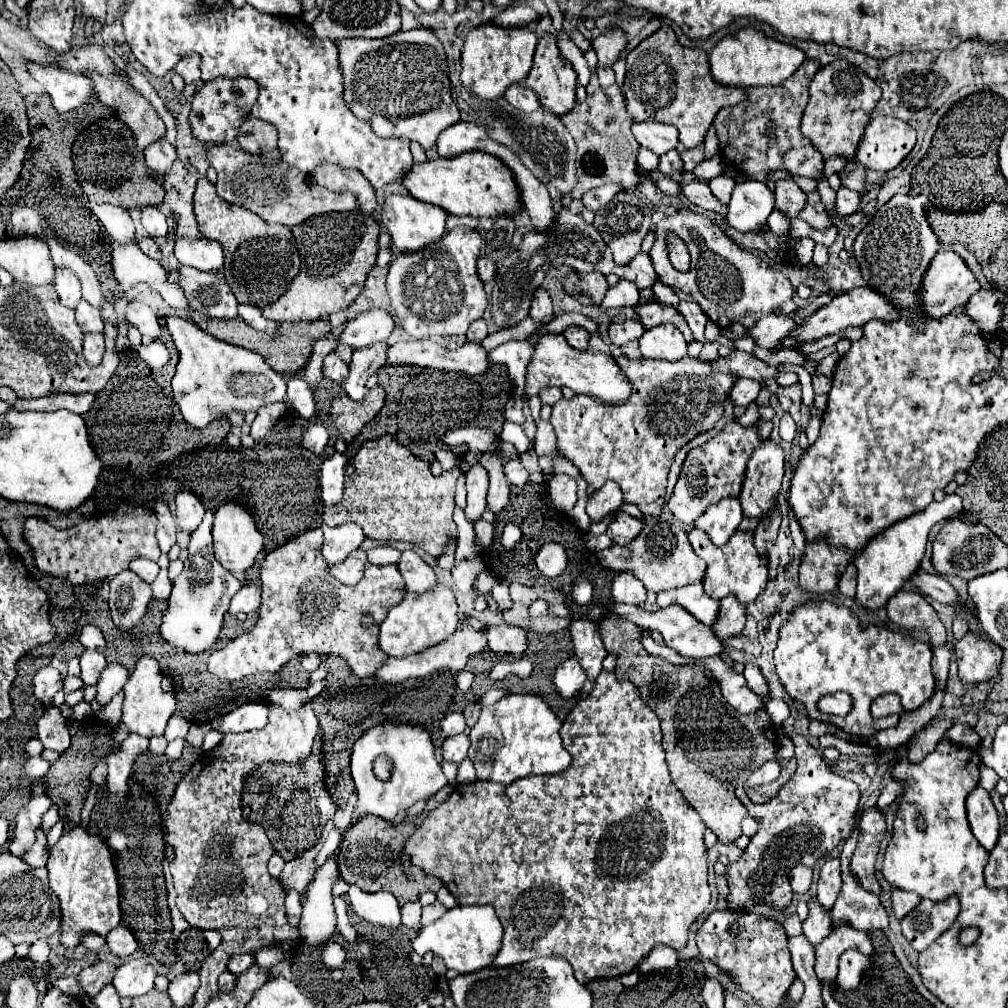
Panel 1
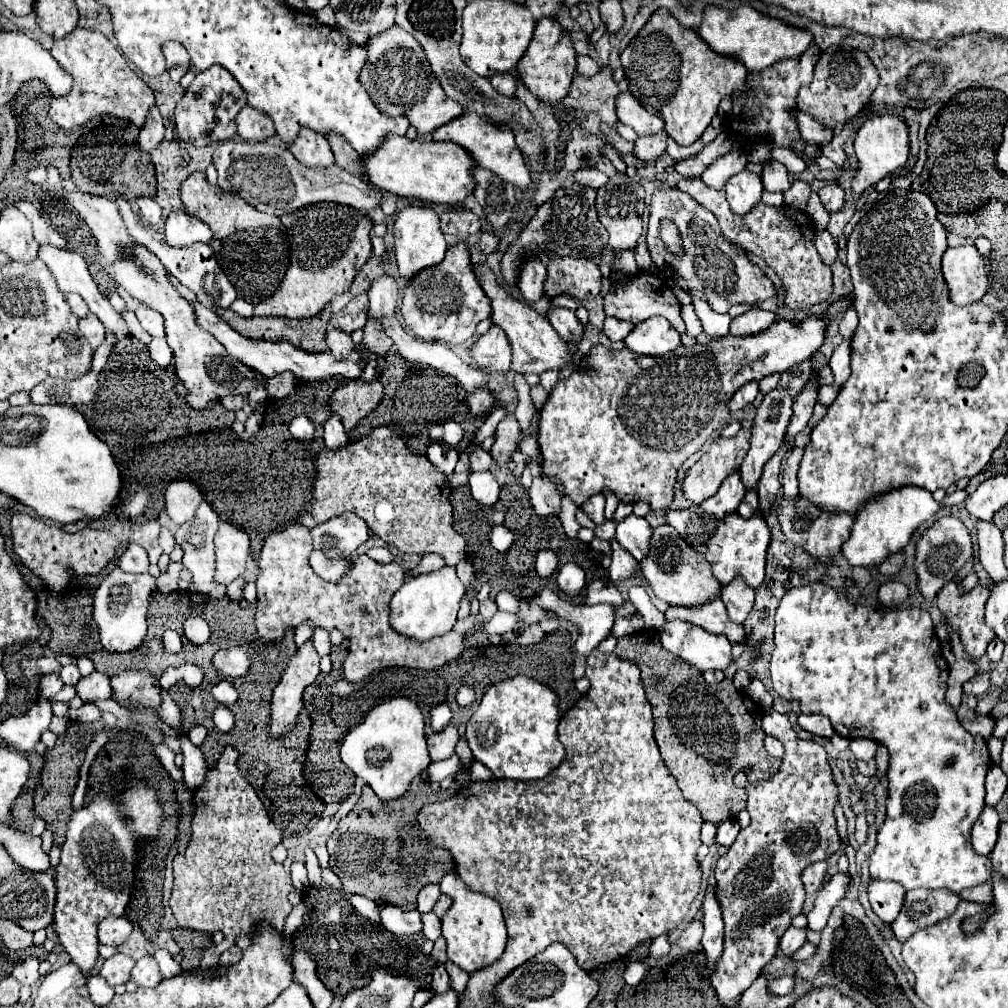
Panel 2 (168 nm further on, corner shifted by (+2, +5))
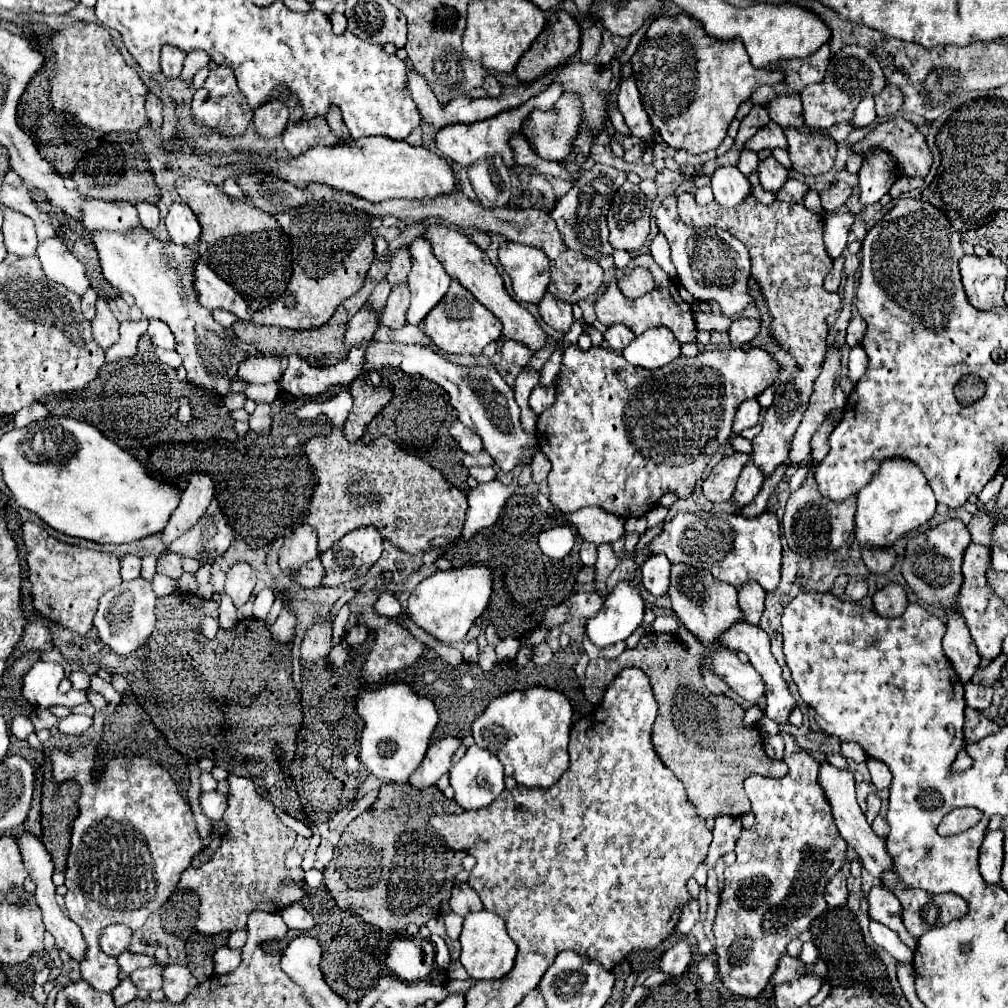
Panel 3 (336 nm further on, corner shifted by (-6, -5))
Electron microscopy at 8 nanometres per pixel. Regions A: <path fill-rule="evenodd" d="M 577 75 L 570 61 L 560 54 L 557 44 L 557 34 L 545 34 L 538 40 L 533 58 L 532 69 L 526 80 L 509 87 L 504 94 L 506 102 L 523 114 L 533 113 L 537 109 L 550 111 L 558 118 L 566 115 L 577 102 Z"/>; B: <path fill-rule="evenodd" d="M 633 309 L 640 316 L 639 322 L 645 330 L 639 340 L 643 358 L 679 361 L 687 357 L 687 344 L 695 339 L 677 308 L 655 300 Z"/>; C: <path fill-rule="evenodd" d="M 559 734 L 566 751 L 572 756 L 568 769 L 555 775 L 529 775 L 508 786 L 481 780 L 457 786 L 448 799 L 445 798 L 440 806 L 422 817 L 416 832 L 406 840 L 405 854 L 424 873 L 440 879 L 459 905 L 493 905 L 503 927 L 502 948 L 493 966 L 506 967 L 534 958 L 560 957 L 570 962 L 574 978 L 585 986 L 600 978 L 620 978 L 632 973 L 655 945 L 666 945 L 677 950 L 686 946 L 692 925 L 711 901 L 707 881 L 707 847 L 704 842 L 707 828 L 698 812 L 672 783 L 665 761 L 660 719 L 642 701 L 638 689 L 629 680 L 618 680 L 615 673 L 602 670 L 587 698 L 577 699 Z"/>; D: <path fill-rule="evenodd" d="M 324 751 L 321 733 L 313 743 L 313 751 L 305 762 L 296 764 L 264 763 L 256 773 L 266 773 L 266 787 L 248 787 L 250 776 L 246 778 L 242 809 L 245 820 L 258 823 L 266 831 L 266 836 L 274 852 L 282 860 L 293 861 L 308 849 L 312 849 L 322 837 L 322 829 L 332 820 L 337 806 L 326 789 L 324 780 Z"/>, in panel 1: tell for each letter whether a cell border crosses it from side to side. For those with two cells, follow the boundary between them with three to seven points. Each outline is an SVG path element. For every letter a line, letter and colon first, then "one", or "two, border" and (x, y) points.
A: two, border (522, 82), (537, 94), (541, 107)
B: two, border (645, 330), (658, 324), (669, 322), (681, 332), (687, 343)
C: one
D: one

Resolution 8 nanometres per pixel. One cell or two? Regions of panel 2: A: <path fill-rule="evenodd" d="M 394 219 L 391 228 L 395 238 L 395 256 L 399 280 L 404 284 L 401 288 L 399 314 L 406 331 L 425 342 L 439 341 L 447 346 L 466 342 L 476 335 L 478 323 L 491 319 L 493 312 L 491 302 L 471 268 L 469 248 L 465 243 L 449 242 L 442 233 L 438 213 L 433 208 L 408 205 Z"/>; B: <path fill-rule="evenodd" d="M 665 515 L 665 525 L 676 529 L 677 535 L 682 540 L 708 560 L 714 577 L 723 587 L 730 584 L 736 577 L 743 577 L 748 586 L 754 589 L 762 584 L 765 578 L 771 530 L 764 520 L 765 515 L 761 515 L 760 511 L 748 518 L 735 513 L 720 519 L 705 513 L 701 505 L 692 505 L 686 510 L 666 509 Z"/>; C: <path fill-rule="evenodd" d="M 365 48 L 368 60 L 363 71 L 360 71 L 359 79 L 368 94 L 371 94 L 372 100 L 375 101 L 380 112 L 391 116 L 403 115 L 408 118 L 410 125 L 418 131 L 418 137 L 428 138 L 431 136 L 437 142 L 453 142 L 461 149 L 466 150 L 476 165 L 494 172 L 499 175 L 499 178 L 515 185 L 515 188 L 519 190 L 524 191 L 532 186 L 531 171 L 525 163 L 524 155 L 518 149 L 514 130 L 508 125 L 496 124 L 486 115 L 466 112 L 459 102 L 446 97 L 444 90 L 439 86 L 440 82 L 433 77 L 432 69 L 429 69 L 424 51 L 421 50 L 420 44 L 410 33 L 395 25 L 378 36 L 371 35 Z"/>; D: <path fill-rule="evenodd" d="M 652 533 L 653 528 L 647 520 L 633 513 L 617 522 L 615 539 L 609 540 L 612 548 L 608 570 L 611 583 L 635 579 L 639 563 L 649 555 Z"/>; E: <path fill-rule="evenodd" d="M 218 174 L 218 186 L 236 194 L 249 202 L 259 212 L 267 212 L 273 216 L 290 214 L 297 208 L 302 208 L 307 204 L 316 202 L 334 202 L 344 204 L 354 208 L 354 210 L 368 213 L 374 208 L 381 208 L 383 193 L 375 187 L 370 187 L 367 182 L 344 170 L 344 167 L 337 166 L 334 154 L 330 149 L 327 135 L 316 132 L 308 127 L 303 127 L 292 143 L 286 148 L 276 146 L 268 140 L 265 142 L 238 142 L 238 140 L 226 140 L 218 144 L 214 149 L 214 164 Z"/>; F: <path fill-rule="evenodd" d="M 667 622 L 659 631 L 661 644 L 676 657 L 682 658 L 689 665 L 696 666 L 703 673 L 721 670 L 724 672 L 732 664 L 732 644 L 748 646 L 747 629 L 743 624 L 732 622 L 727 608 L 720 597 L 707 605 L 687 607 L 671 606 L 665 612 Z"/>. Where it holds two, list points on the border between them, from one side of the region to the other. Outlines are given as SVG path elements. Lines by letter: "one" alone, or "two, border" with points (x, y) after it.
A: two, border (450, 243), (443, 259), (437, 265), (424, 269), (404, 284)
B: one
C: two, border (465, 111), (450, 121), (439, 125), (431, 135)
D: two, border (615, 538), (627, 551), (639, 562)
E: two, border (287, 147), (305, 165), (327, 166), (334, 163)
F: two, border (667, 621), (672, 619), (685, 620), (712, 633), (722, 634), (731, 644)

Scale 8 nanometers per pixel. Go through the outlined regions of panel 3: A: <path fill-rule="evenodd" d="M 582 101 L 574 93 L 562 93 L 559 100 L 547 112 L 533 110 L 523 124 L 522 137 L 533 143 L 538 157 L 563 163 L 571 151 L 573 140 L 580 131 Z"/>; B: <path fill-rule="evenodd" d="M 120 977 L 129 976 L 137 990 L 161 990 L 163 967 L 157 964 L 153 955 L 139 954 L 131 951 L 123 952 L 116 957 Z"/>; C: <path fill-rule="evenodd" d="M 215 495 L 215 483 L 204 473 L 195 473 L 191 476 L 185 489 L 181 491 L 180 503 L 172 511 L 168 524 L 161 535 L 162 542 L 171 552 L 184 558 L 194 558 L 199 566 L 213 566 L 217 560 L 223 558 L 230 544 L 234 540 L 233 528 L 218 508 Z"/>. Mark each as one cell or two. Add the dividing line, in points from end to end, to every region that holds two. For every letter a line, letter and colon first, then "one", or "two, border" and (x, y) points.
A: one
B: two, border (156, 964), (134, 969), (128, 975)
C: two, border (215, 498), (207, 505), (205, 512), (191, 527), (166, 545)

